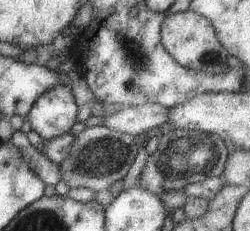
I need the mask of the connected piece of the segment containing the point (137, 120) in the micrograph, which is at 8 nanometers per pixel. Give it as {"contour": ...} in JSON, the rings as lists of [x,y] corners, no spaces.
{"contour":[[[122,105],[117,112],[105,118],[105,124],[121,134],[136,136],[167,123],[167,109],[163,106]]]}

